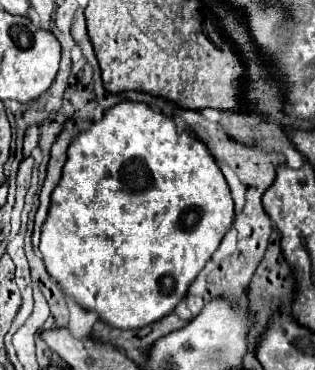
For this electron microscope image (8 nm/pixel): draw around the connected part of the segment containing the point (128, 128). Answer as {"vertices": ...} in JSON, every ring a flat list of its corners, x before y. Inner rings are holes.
{"vertices":[[123,100,117,106,103,112,103,118,99,122,93,122,83,134,79,132,77,138,71,142,67,150,67,162,63,166,63,176,51,194,51,208,45,220,45,228,41,232,39,250,45,260,47,272,61,284,63,292,71,294,77,300,77,304,81,304,85,310,97,312,103,322,115,328,143,328,171,314,175,306,185,298,191,282,199,276,199,272,205,268,205,264,211,260,213,252,217,250,221,238,233,226,233,218,235,212,233,212,231,188,223,172,219,170,215,158,205,148,205,144,197,140,189,130,179,132,177,124,171,118,153,112,147,104,135,100]]}

